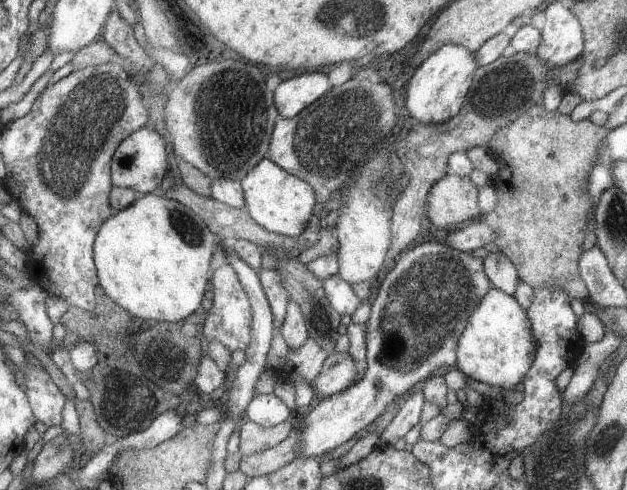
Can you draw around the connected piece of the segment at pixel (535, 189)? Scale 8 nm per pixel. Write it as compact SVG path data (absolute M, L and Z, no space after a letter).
M534 104L508 126L502 126L480 148L498 162L498 174L494 176L494 188L498 204L492 212L484 214L478 222L494 230L494 246L498 254L504 254L516 268L520 282L532 288L562 288L570 300L588 300L588 286L578 272L578 260L582 254L582 242L586 238L586 222L590 212L590 198L586 196L586 178L596 160L598 144L610 130L606 126L594 126L588 120L572 122L570 116L546 110L542 104Z

